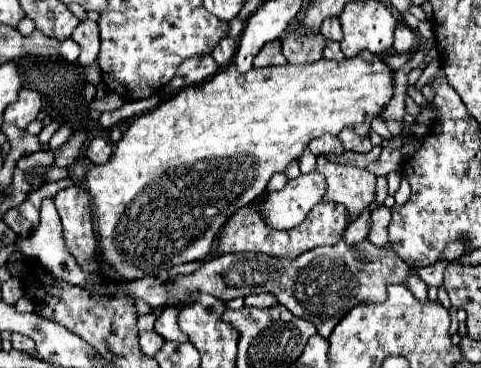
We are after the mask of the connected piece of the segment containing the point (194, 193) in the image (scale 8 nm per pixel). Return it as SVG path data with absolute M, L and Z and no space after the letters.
M360 51L356 57L352 59L344 59L344 61L328 61L328 59L320 59L316 63L308 63L308 65L282 65L282 67L266 67L266 69L250 69L246 75L238 73L236 67L230 63L226 69L220 69L216 75L212 75L210 79L206 79L204 83L192 85L192 87L184 87L180 89L176 95L172 95L170 99L166 99L164 103L160 103L154 111L142 113L138 115L128 129L124 131L122 139L118 141L112 157L108 163L104 165L94 165L88 175L88 193L92 197L94 203L94 213L96 213L96 231L100 237L100 247L102 247L102 257L106 261L106 265L110 267L110 277L114 279L140 279L146 275L158 275L160 269L170 269L172 265L182 265L182 263L190 263L190 261L200 261L204 259L210 251L212 245L216 241L218 231L226 225L226 221L240 209L250 205L256 197L260 197L268 185L268 181L272 179L274 173L282 173L290 161L298 159L302 155L302 151L306 149L306 145L310 143L310 139L320 137L324 133L330 135L338 135L342 129L352 129L356 131L360 137L370 137L372 129L370 123L374 117L380 117L384 107L388 105L388 101L394 95L394 71L384 63L384 59L380 55L374 55L370 51Z

